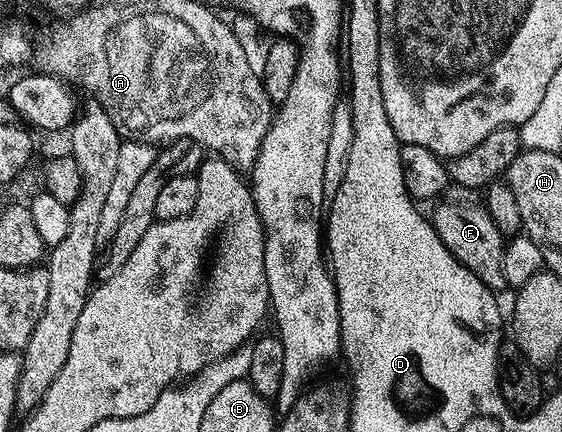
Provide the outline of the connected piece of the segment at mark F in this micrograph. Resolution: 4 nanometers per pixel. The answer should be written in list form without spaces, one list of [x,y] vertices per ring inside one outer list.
[[[447,202],[448,204],[437,203],[436,209],[430,212],[430,219],[438,238],[470,270],[477,278],[493,292],[500,294],[508,288],[506,274],[502,268],[502,258],[504,257],[504,245],[506,237],[503,232],[498,230],[494,218],[490,218],[487,208],[479,203],[473,202]]]

